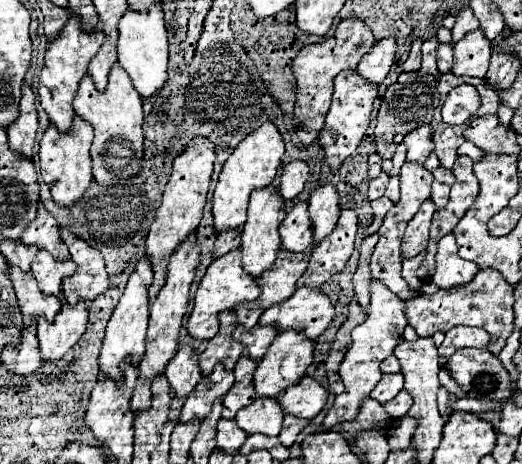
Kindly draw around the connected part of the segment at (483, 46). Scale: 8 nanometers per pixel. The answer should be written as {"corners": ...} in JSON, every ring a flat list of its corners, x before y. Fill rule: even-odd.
{"corners":[[483,31,467,33,455,45,455,61,453,61,453,75,469,75,469,77,485,77,491,59,491,43,483,37]]}

